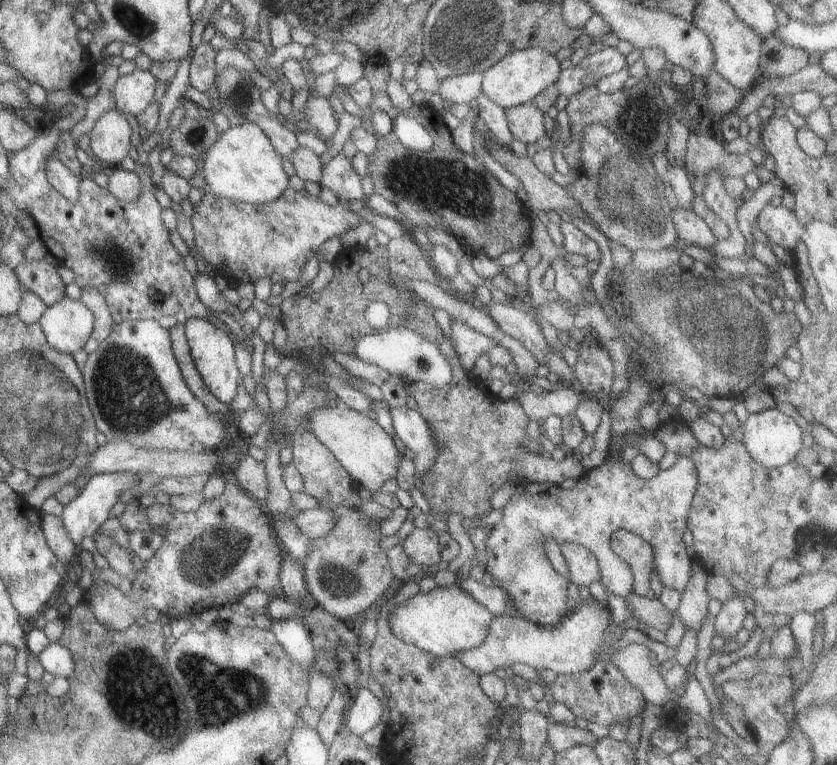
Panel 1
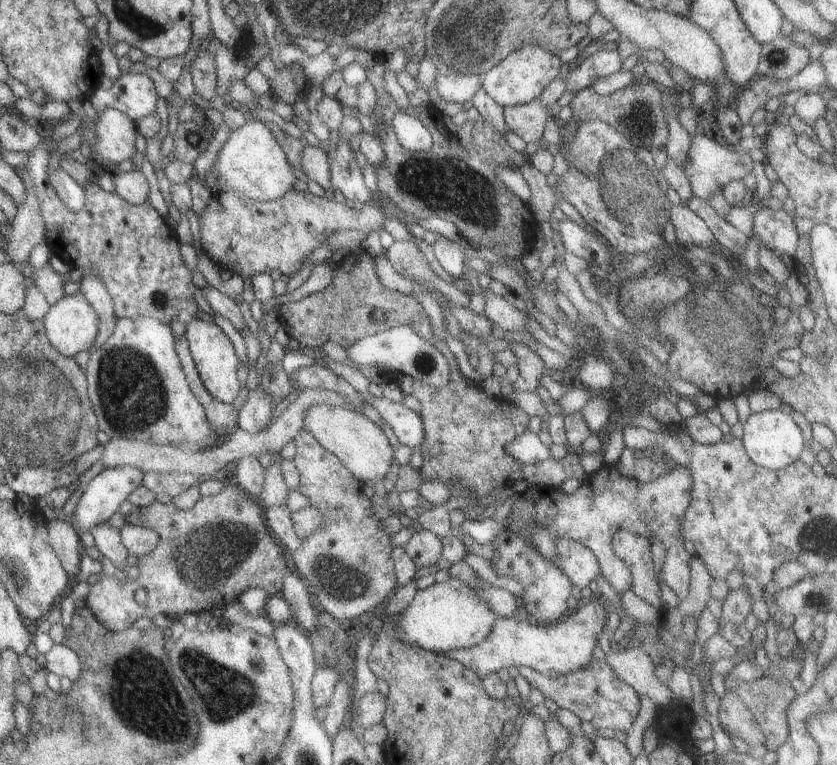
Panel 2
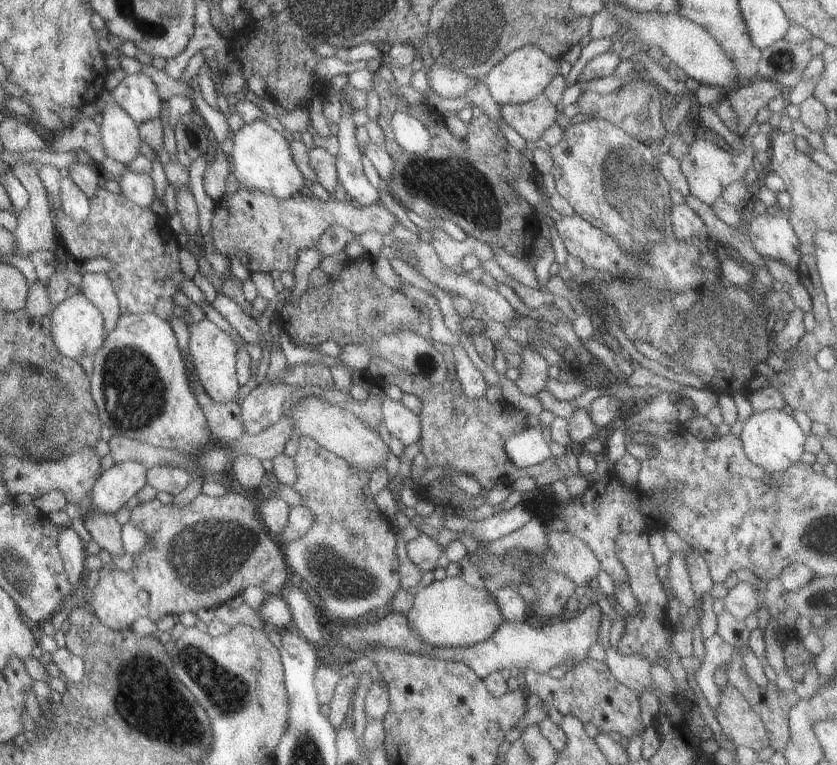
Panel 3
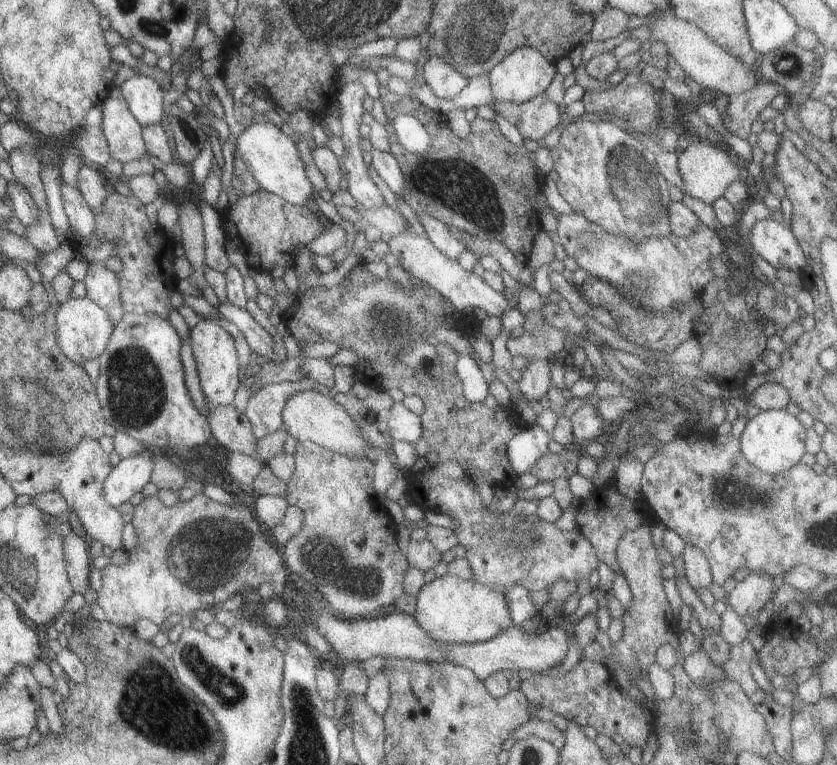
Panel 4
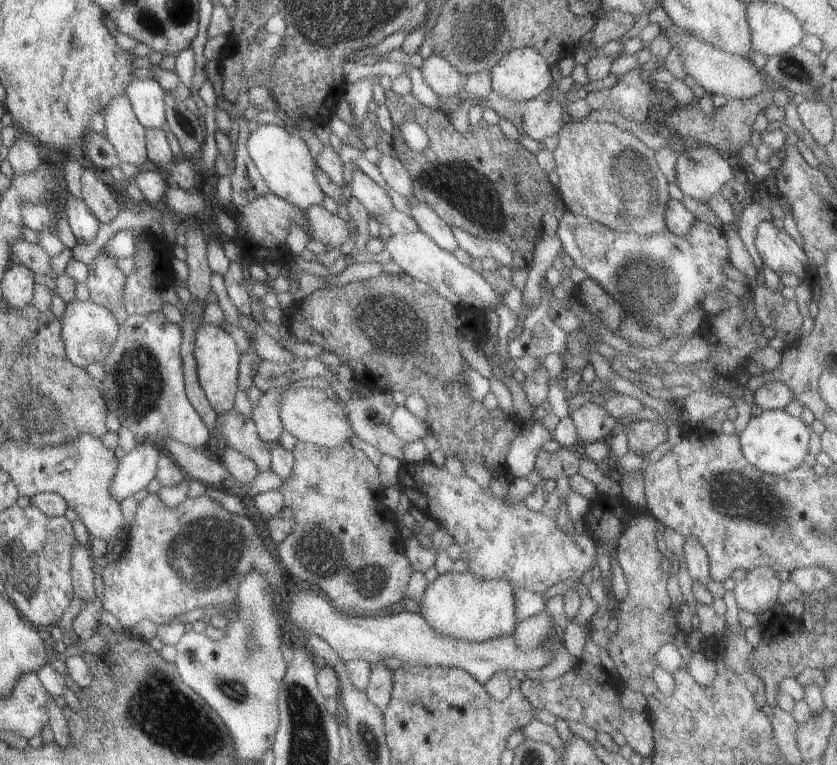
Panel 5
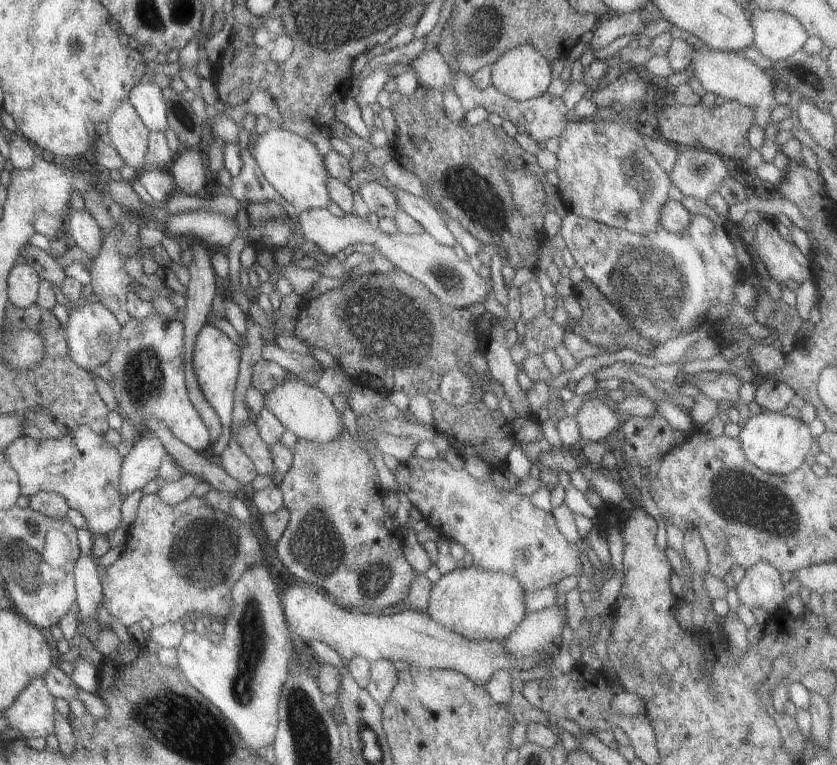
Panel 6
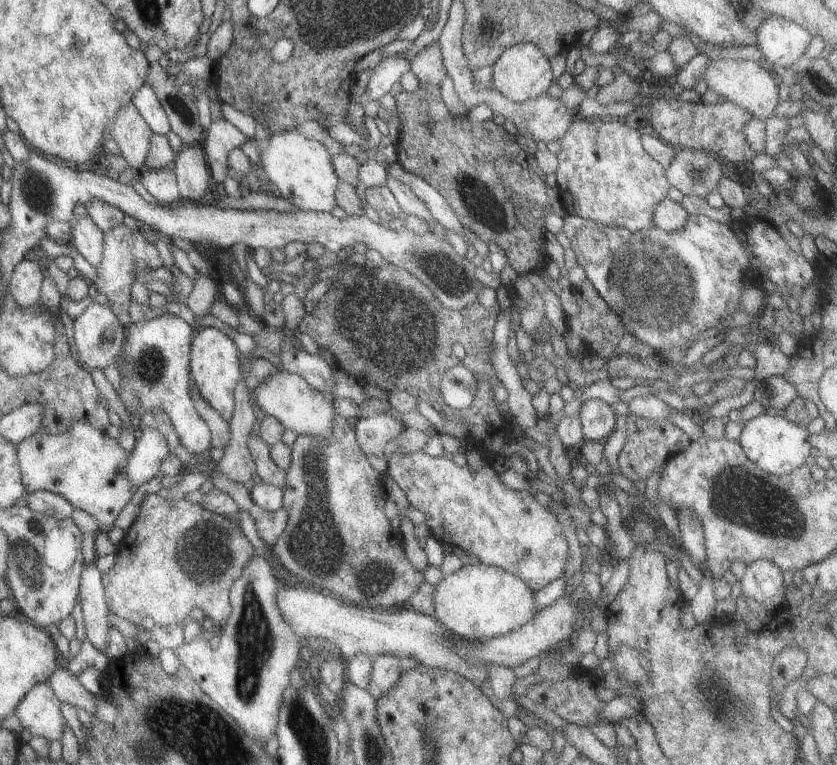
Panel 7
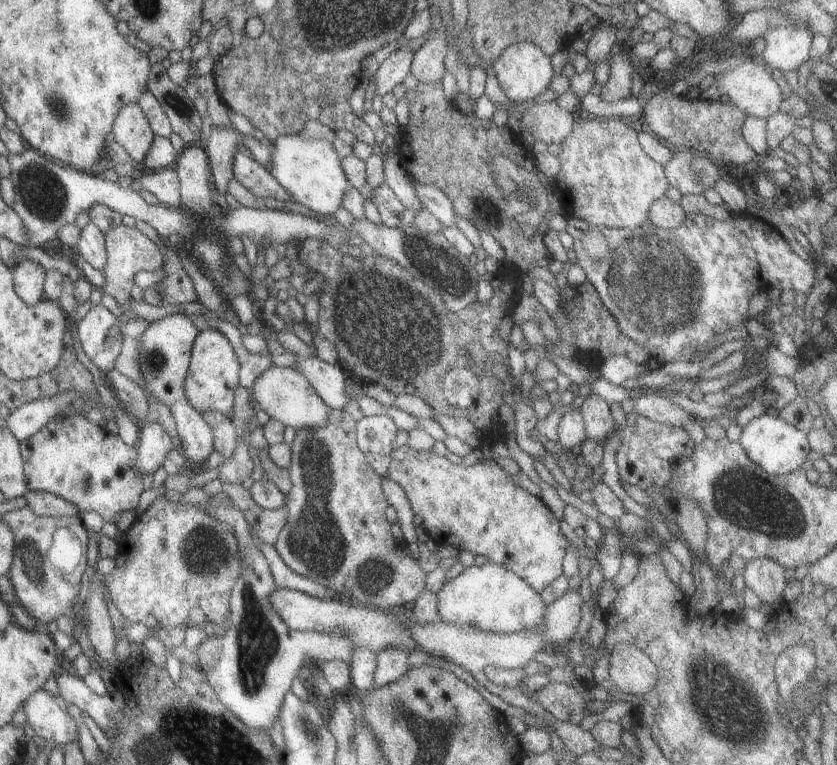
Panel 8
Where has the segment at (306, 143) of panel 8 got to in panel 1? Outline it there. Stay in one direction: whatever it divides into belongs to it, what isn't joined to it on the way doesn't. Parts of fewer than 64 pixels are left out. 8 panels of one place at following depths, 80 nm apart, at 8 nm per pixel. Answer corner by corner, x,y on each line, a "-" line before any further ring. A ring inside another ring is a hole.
245,121
240,126
229,126
200,156
204,188
217,198
263,204
276,200
288,188
289,176
283,172
281,156
274,152
264,132
255,124

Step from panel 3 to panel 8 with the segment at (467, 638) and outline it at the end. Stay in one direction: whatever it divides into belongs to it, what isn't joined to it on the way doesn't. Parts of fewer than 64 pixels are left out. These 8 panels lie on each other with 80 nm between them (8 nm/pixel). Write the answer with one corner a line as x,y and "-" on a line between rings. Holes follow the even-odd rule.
485,563
463,568
461,574
443,582
436,593
436,608
437,622
459,628
472,628
487,634
510,634
519,630
539,632
546,605
539,598
539,593
532,590
521,578
505,570
503,566

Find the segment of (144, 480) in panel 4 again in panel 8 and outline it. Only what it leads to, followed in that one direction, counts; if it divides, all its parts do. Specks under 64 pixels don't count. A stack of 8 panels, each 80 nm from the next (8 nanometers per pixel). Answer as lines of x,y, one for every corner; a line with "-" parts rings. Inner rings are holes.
140,424
133,468
140,475
153,474
172,449
171,440
159,424

